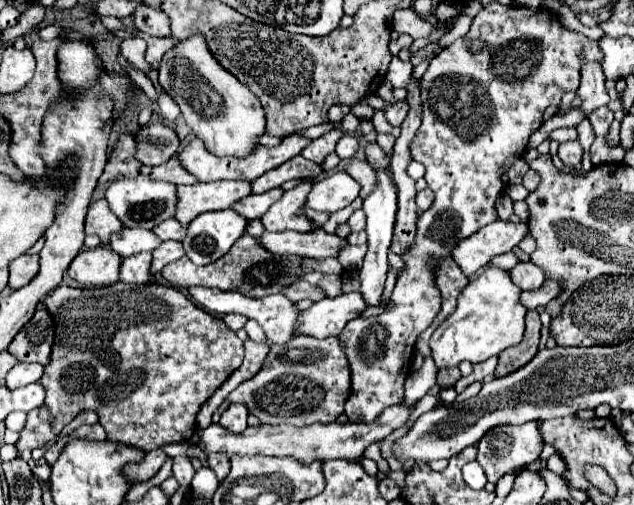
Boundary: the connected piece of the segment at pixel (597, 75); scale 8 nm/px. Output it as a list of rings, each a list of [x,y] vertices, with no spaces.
[[[584,61],[578,95],[584,99],[580,109],[584,109],[586,115],[590,115],[596,107],[602,107],[610,101],[606,87],[604,87],[604,73],[600,69],[600,63]]]

